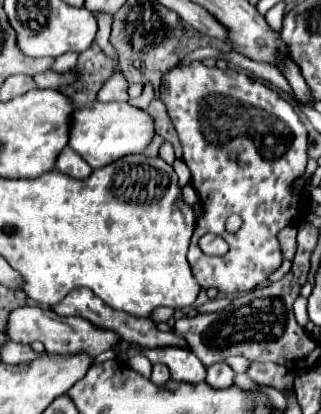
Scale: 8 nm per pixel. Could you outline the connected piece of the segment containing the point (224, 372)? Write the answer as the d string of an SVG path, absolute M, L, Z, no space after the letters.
M217 362L215 366L207 368L207 384L211 384L213 388L229 388L233 386L233 378L235 372L227 362Z

